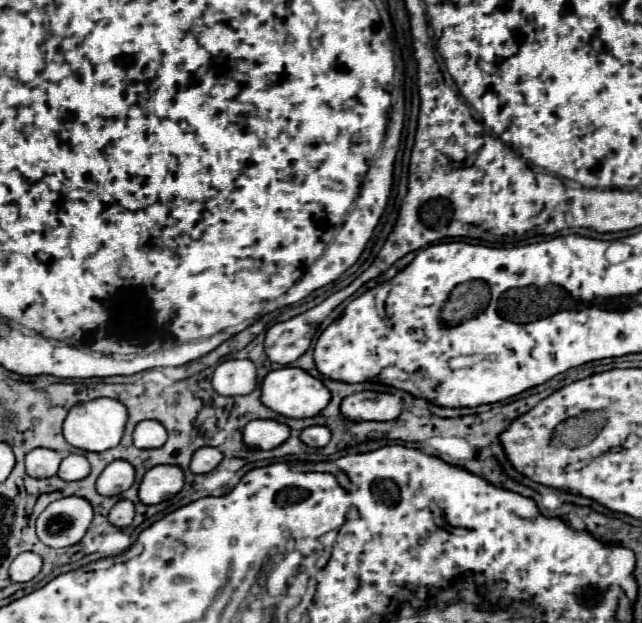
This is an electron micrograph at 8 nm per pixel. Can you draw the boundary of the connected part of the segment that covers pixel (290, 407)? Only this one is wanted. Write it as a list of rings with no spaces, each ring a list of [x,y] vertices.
[[[278,368],[268,372],[268,376],[260,384],[260,392],[262,392],[260,396],[262,404],[286,418],[312,418],[320,410],[324,410],[330,400],[328,388],[318,378],[310,376],[300,368]]]

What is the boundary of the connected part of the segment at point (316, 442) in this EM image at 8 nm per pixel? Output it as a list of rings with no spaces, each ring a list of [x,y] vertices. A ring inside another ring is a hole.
[[[320,426],[304,428],[304,432],[300,434],[300,440],[312,448],[324,448],[330,440],[330,432],[328,432],[328,428],[320,428]]]

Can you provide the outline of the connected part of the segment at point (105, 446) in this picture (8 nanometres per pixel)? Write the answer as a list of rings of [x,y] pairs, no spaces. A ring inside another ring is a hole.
[[[94,398],[88,402],[80,402],[70,408],[64,420],[64,438],[74,448],[80,448],[86,452],[104,452],[118,446],[124,434],[126,420],[128,420],[126,406],[114,398]]]

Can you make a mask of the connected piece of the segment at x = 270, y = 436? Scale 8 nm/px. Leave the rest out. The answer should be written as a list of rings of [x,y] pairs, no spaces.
[[[252,420],[242,432],[242,440],[250,448],[272,450],[278,448],[290,436],[288,426],[274,420]]]

